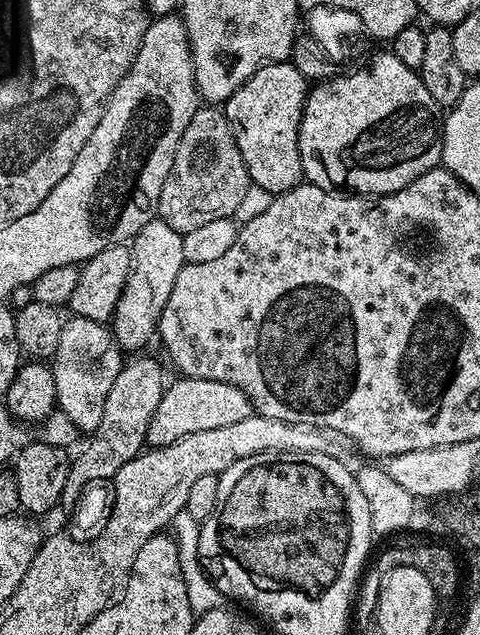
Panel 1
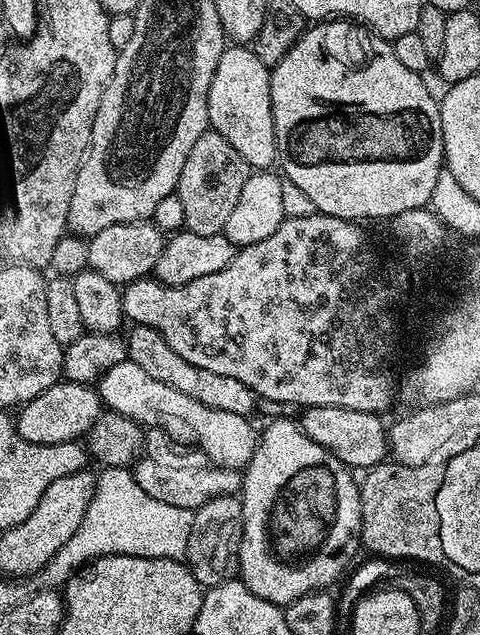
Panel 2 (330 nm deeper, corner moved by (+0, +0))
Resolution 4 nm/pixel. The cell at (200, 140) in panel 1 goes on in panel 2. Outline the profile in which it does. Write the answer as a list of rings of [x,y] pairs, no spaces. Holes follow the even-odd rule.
[[[211,130],[204,132],[190,149],[186,166],[182,166],[182,174],[176,183],[174,194],[182,198],[182,207],[186,213],[184,228],[203,236],[223,233],[249,175],[246,158],[242,158],[242,154],[238,154],[238,150],[234,150],[234,146],[230,146],[222,134]]]

